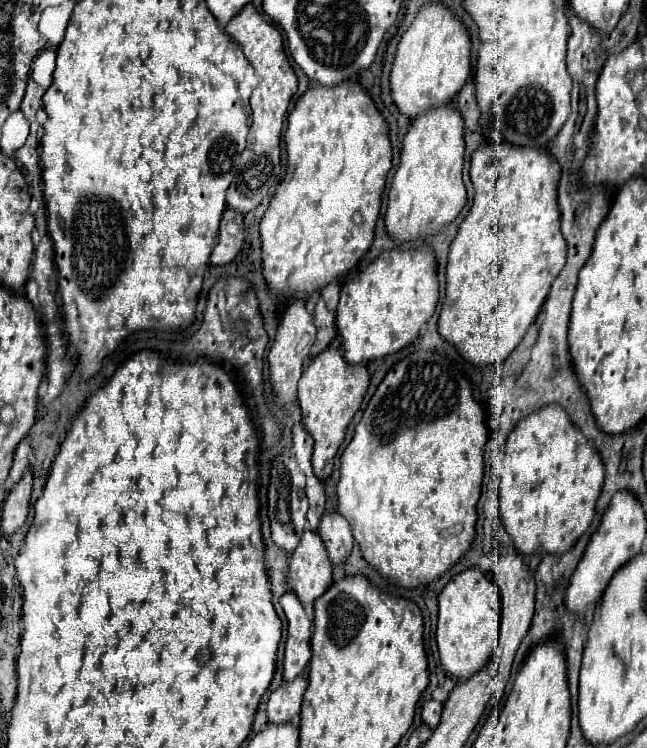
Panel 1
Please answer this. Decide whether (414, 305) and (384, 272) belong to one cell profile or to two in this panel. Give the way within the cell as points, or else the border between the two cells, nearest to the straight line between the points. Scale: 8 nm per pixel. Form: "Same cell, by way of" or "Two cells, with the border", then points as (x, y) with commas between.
Same cell, by way of (392, 296)

